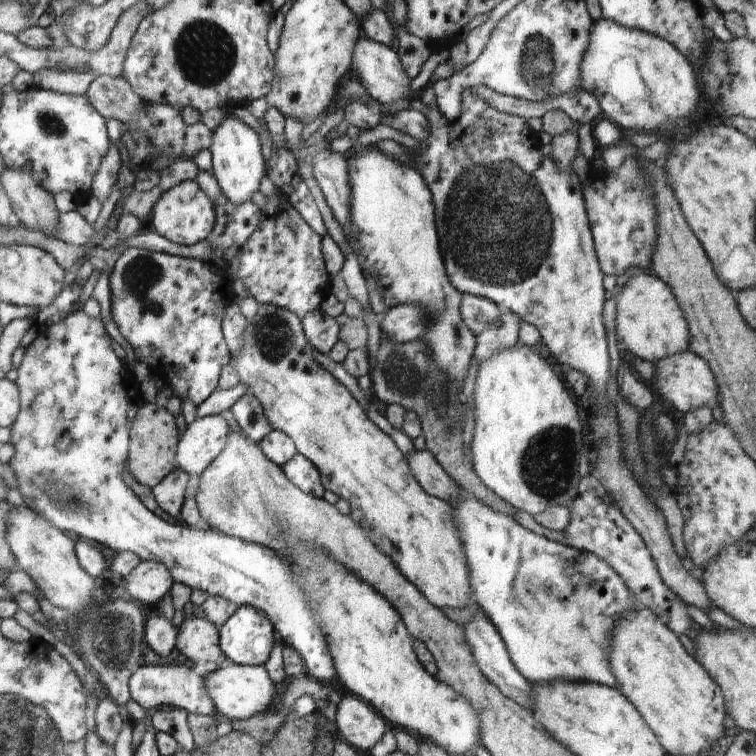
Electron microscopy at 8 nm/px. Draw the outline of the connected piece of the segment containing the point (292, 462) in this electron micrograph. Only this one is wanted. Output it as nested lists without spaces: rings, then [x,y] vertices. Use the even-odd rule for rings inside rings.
[[[297,452],[281,467],[284,476],[286,476],[296,488],[316,498],[323,498],[322,496],[324,496],[326,490],[322,486],[320,473],[308,458]]]

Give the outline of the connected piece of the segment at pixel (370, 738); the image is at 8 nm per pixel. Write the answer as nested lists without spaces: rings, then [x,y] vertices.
[[[343,696],[337,706],[335,723],[340,736],[363,754],[383,737],[386,720],[356,696]]]

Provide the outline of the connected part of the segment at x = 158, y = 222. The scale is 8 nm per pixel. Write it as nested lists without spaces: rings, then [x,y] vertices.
[[[187,180],[163,192],[154,204],[150,216],[156,232],[170,242],[192,246],[203,241],[212,232],[215,210],[211,198],[193,180]]]

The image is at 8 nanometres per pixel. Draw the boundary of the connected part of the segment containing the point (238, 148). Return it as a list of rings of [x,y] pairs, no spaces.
[[[228,114],[213,130],[208,148],[212,154],[212,172],[221,193],[236,204],[250,201],[252,194],[260,188],[260,180],[265,176],[265,160],[260,145],[259,134],[233,114]]]

